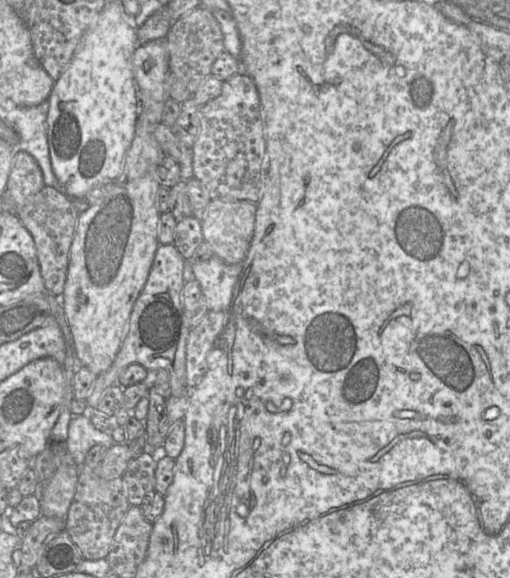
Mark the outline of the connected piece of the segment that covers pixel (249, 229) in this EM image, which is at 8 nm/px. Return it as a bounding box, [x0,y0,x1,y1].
[200,199,257,264]

